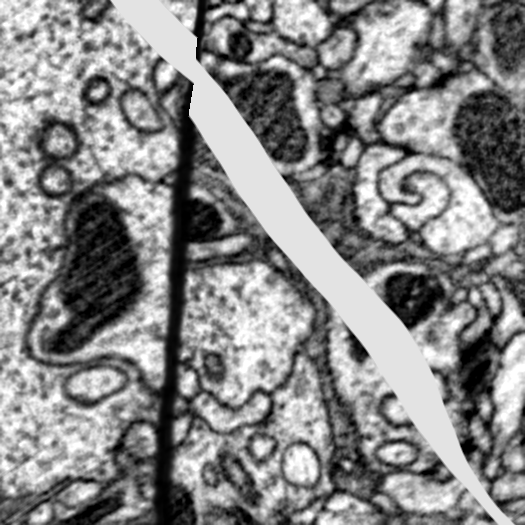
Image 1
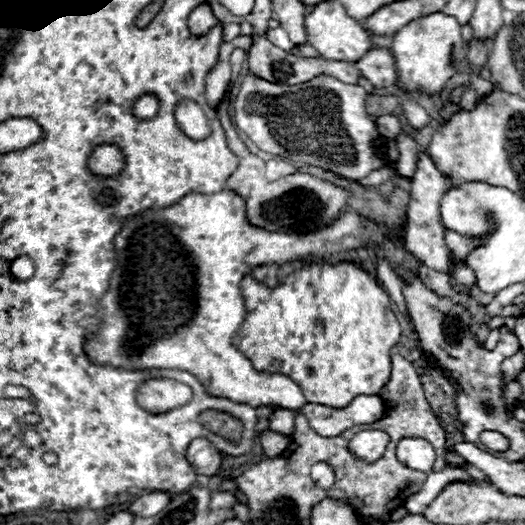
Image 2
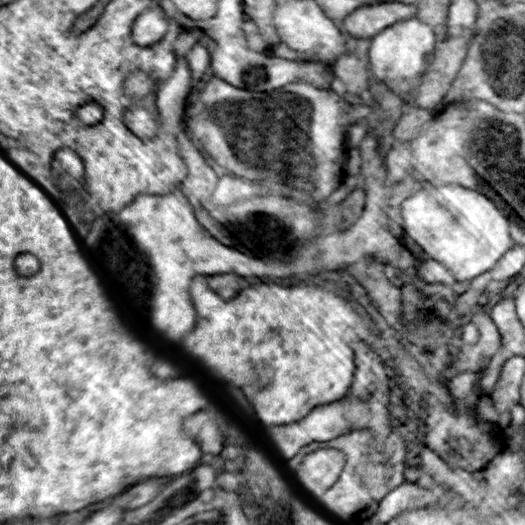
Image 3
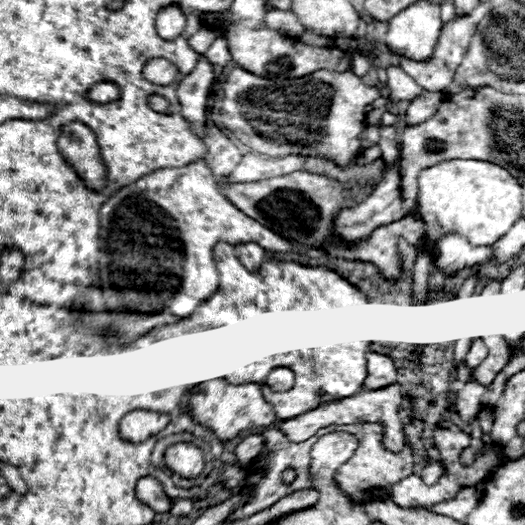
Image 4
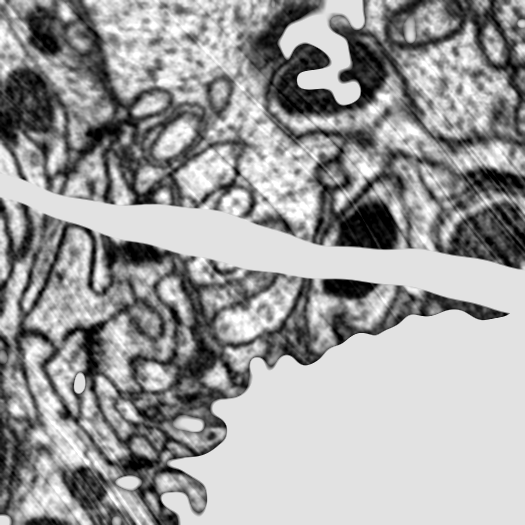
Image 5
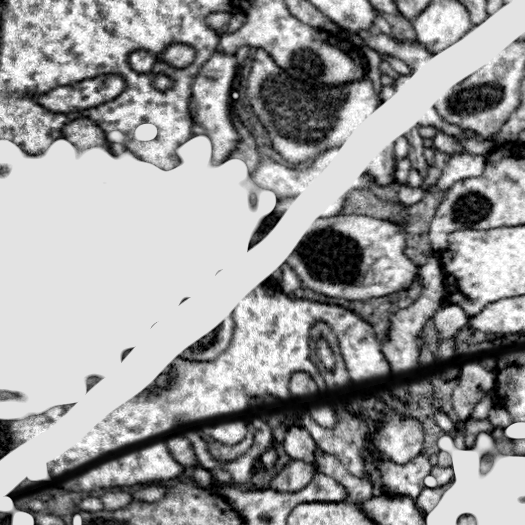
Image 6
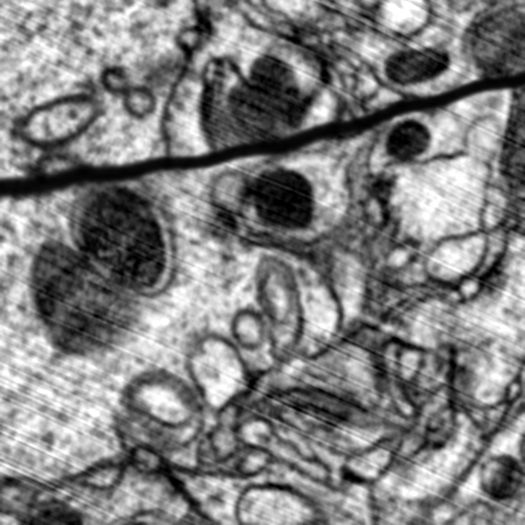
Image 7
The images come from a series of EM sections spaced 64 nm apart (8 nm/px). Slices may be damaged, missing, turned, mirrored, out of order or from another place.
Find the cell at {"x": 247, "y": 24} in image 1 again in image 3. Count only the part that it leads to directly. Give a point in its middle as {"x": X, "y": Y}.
{"x": 281, "y": 50}

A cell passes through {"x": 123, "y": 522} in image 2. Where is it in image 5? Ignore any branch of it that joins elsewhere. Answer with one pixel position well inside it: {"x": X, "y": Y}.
{"x": 66, "y": 14}

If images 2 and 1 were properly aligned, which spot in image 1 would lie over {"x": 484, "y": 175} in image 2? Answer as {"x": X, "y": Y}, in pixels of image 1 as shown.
{"x": 426, "y": 150}

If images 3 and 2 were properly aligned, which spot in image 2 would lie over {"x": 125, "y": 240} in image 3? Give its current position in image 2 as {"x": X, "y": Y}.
{"x": 170, "y": 239}

